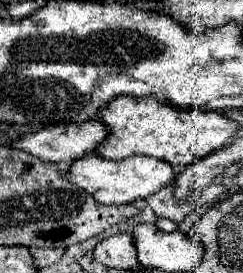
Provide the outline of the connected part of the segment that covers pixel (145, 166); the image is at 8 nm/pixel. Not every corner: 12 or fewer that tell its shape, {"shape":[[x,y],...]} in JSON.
{"shape":[[96,153],[62,175],[98,203],[146,199],[176,177],[168,163]]}

